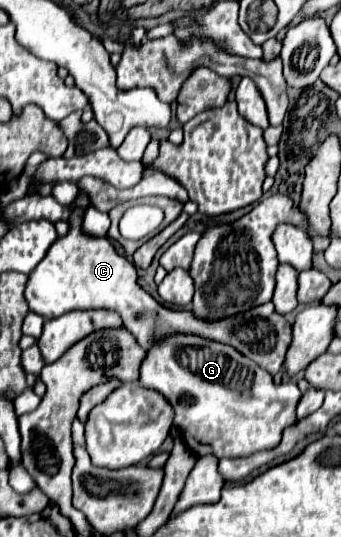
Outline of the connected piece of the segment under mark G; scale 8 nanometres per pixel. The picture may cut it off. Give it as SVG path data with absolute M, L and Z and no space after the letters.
M172 336L158 342L142 362L140 384L158 390L172 404L176 414L174 424L196 456L214 454L216 458L240 458L274 448L282 438L282 430L296 422L296 402L300 398L296 382L282 382L276 386L266 370L250 362L250 358L242 356L232 346L204 340L200 336Z

